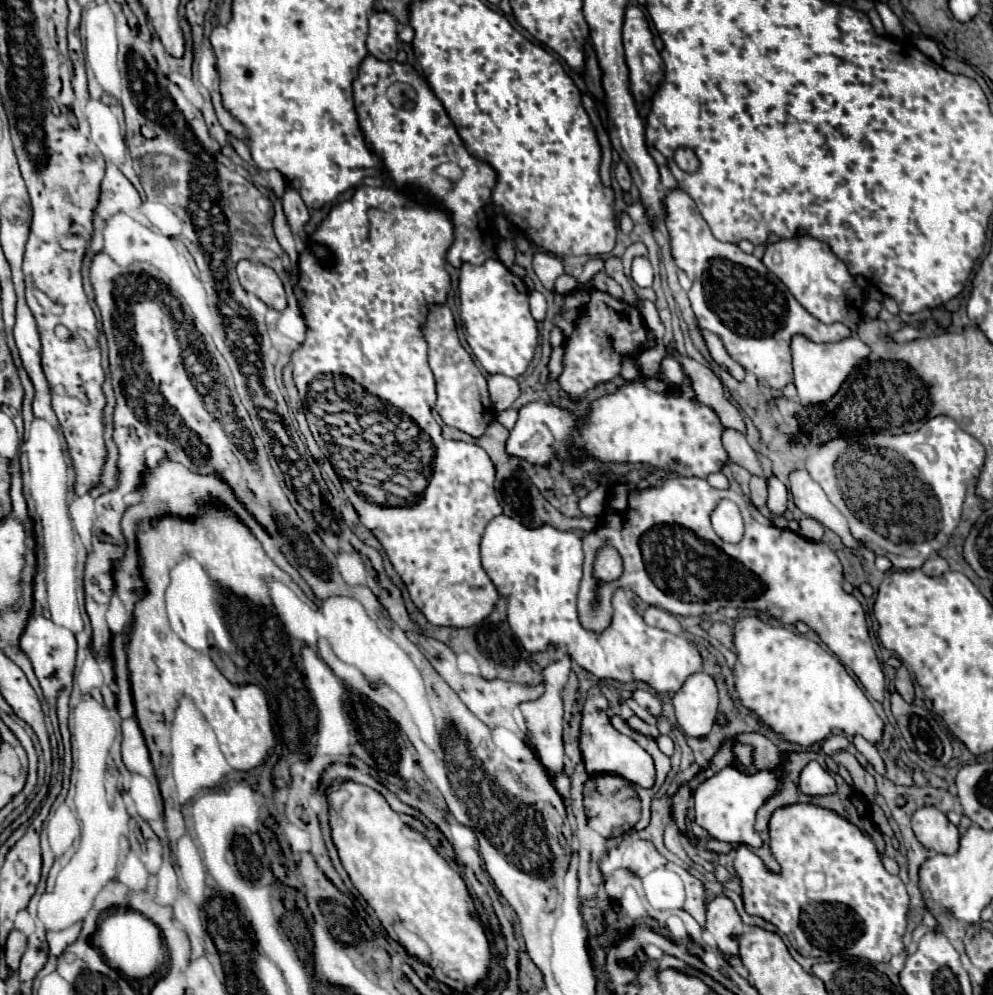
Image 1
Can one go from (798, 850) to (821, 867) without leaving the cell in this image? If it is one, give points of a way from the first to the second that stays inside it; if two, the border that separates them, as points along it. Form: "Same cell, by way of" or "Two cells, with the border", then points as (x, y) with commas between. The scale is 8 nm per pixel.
Same cell, by way of (813, 850)

